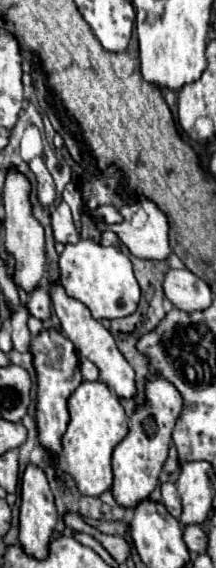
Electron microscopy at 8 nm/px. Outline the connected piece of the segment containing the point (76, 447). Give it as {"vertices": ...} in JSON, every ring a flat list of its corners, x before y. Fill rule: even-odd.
{"vertices":[[82,381,68,399,70,423,62,439,62,455,66,459,66,471,76,481,76,487,84,495,100,495,112,485,112,451,128,433,128,417,120,399,102,381]]}

